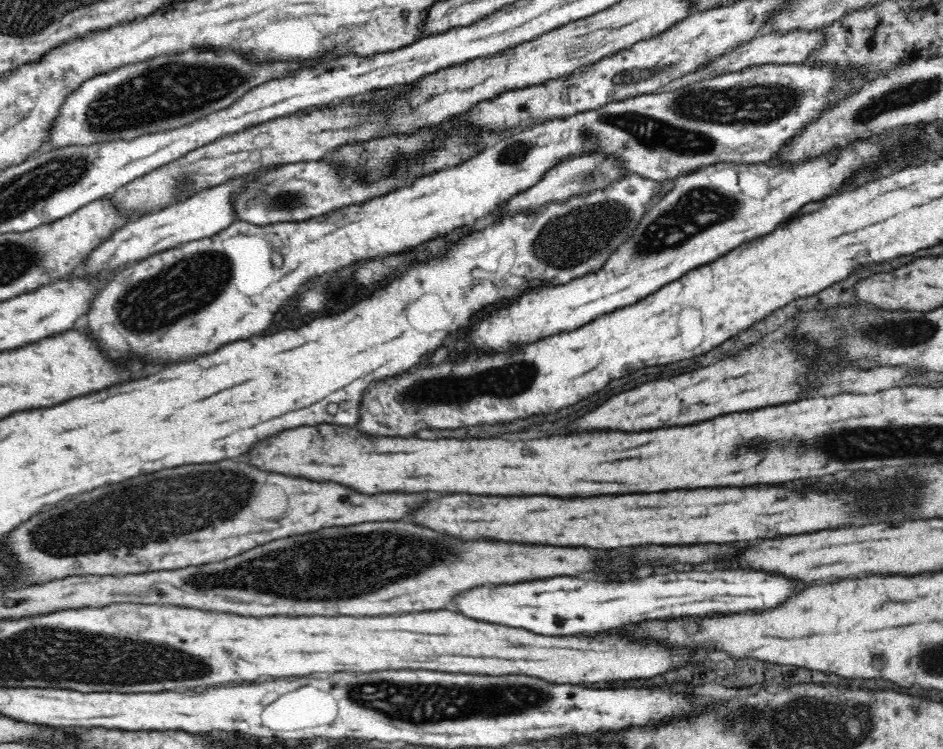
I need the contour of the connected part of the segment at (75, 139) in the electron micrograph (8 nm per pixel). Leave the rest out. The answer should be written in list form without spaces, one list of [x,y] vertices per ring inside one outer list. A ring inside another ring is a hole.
[[[190,49],[177,55],[160,55],[149,61],[126,65],[98,77],[89,78],[66,97],[65,103],[61,106],[58,116],[53,122],[46,148],[57,149],[64,146],[94,144],[94,142],[106,140],[130,140],[138,138],[142,134],[152,134],[160,130],[172,130],[186,126],[206,114],[212,114],[214,110],[222,110],[226,106],[234,104],[238,98],[253,89],[254,86],[274,78],[290,76],[300,68],[313,67],[320,63],[318,61],[306,61],[305,63],[298,63],[298,61],[293,63],[278,61],[276,63],[276,61],[272,61],[258,65],[258,63],[246,62],[242,56],[234,54],[234,52],[224,52],[224,50],[208,52],[208,49]]]

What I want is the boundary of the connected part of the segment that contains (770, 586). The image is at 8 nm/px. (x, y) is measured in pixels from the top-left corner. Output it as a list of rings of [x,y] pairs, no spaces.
[[[714,570],[714,572],[668,572],[668,574],[654,574],[646,578],[634,578],[626,582],[586,582],[582,578],[572,576],[556,576],[546,580],[532,580],[520,584],[500,584],[500,586],[478,586],[454,596],[454,604],[458,612],[468,618],[484,620],[492,624],[512,626],[512,628],[526,628],[534,634],[542,636],[576,636],[576,634],[596,634],[602,630],[616,630],[628,624],[638,624],[644,620],[672,620],[672,618],[708,618],[716,614],[736,614],[736,612],[766,612],[786,602],[792,594],[800,592],[802,582],[790,580],[780,574],[768,574],[762,570]]]

